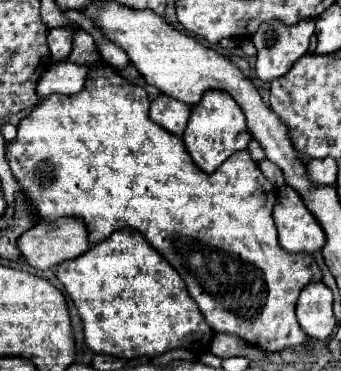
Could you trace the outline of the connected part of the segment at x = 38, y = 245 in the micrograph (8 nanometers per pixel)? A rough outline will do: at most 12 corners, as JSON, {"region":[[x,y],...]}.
{"region":[[73,216],[39,222],[19,238],[25,262],[55,268],[91,248]]}

